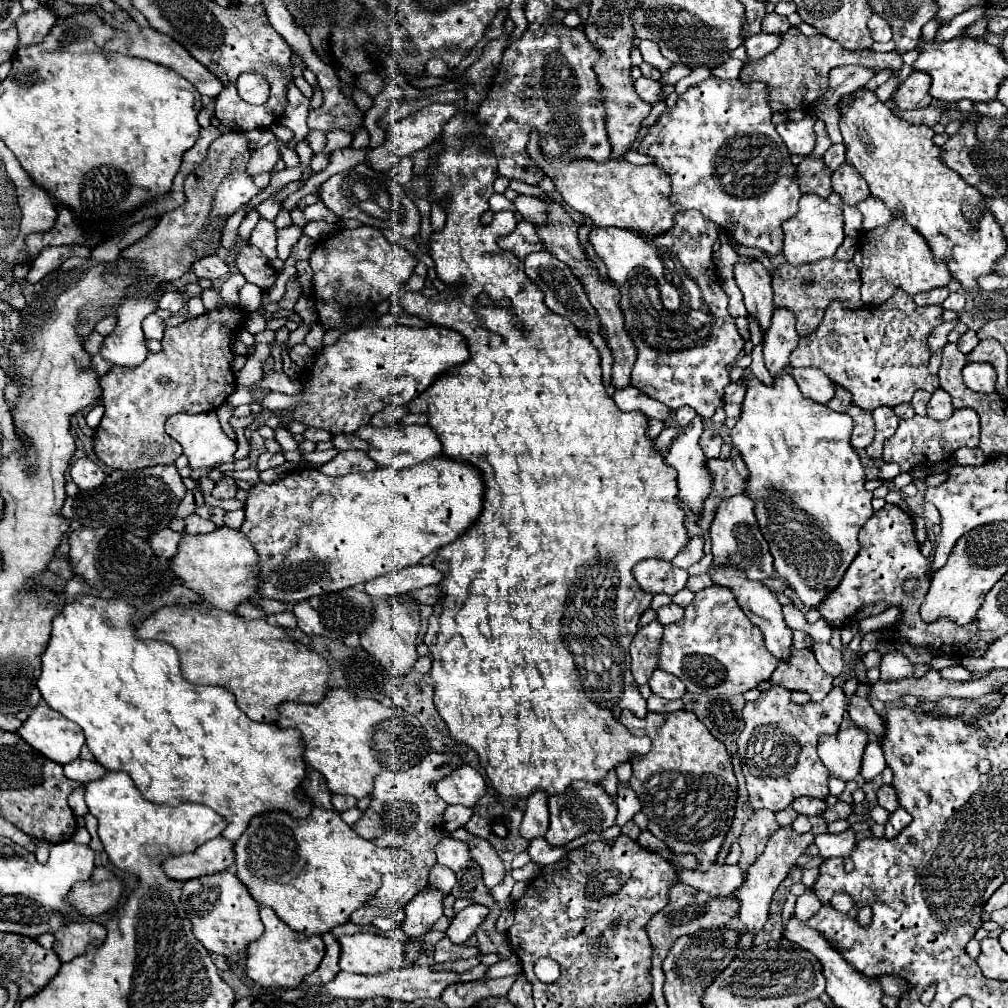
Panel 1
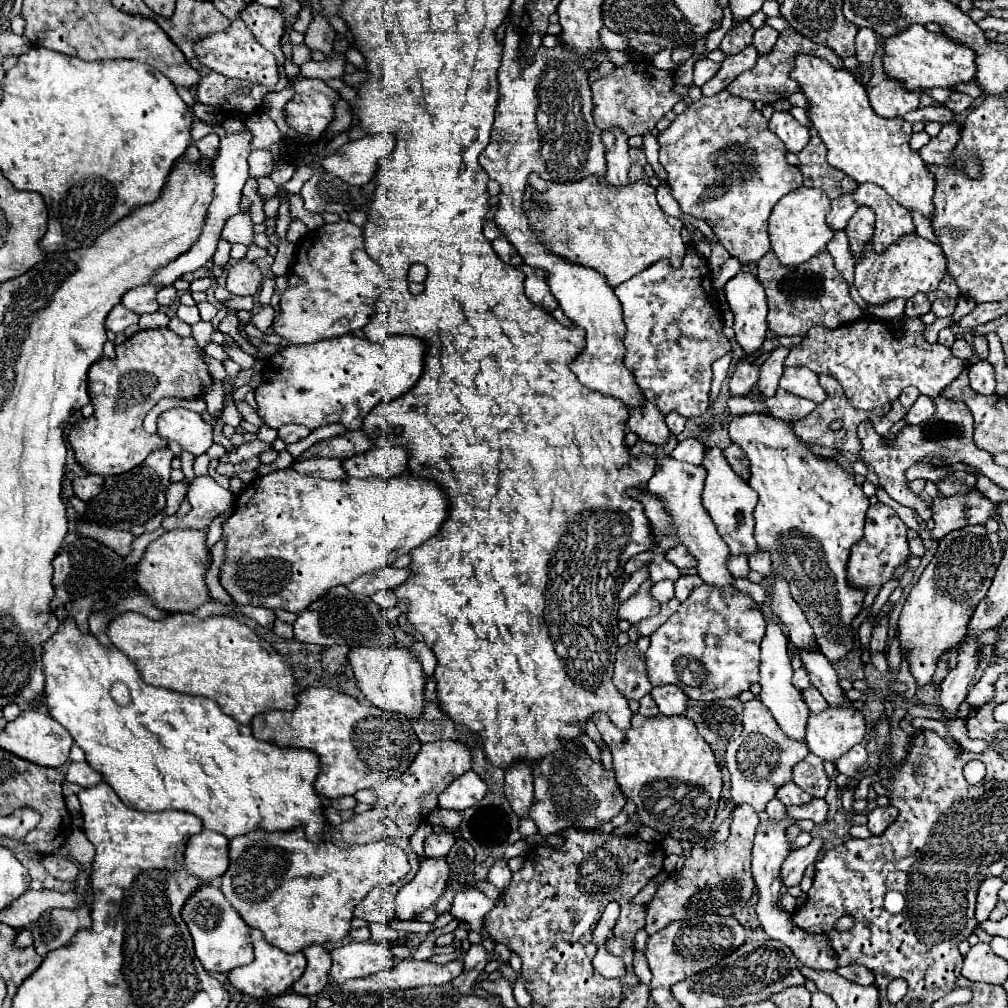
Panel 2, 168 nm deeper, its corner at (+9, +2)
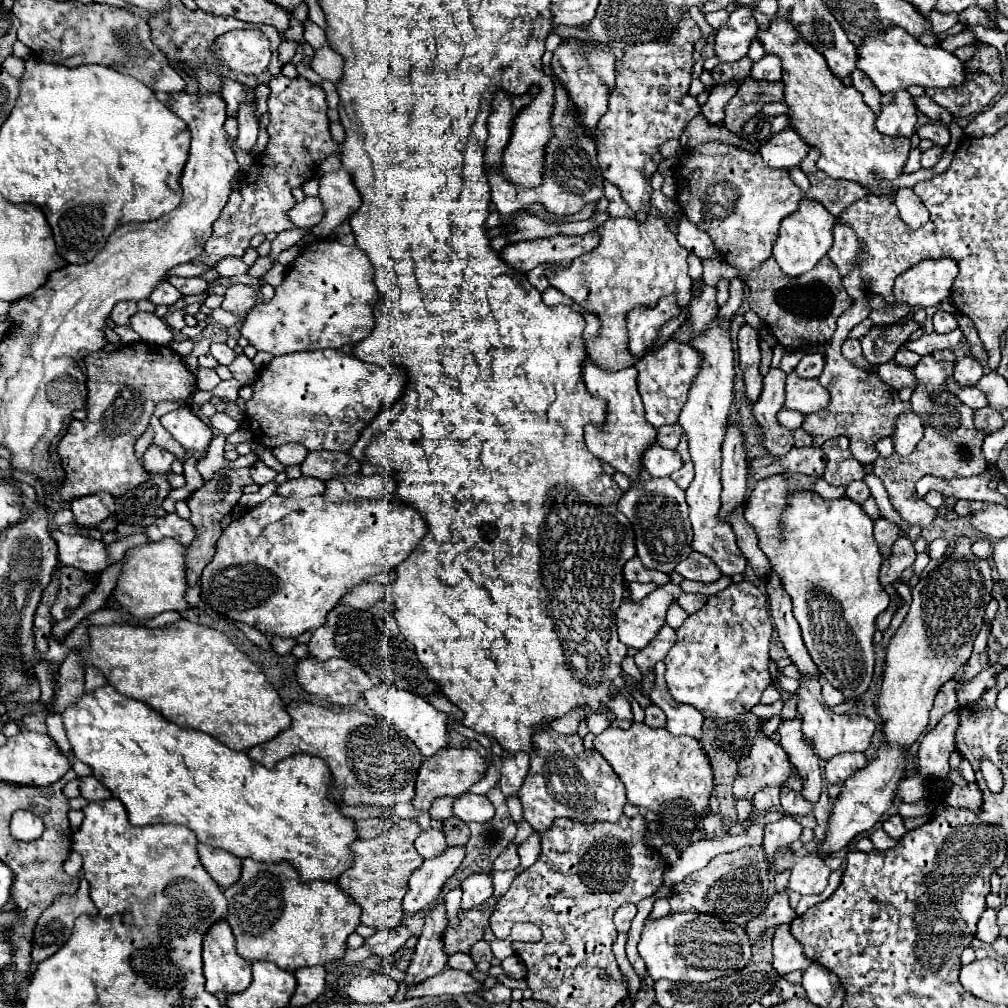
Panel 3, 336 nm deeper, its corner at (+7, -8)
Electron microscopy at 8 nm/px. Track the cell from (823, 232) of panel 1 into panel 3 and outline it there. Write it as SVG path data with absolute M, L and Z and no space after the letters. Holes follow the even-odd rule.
M802 198L798 210L780 222L780 232L778 232L778 238L772 248L772 256L776 258L782 272L788 276L800 276L800 274L812 270L816 266L816 262L822 256L826 256L832 246L834 222L836 222L836 218L828 210L824 210L824 206L820 202Z

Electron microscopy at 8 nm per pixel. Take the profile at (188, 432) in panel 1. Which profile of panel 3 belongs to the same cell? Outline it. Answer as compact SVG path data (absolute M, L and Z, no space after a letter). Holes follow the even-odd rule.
M190 408L168 412L160 418L160 422L186 450L204 452L212 440L212 428L202 422Z

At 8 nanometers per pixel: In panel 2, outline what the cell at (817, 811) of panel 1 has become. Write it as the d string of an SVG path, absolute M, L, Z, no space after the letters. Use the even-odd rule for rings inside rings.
M794 782L782 784L782 788L778 790L776 796L780 798L780 802L782 802L784 806L790 806L790 804L808 804L808 802L812 800L812 796L806 794L806 792L804 792L800 786L796 786Z

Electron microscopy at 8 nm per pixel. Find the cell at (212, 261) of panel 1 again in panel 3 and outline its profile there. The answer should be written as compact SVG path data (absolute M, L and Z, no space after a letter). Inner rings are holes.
M170 276L168 282L180 290L182 296L186 294L202 294L208 290L208 282L204 278L178 278L178 276Z

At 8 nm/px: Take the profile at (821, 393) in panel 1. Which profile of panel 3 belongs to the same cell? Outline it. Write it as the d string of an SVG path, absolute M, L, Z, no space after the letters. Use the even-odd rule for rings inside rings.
M794 372L786 378L786 408L812 414L824 410L830 404L830 394L826 388L820 386L818 380L806 380L796 376Z

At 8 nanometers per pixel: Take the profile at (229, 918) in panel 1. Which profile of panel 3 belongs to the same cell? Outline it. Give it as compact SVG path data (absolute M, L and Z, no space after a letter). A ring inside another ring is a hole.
M226 920L204 934L204 978L208 992L242 992L252 982L252 966L236 952L236 938Z

